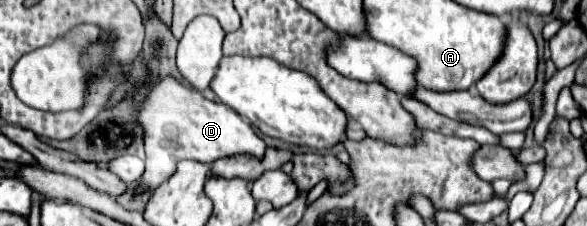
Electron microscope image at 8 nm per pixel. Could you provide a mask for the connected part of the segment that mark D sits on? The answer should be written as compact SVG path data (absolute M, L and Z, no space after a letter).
M141 53L123 67L123 81L113 89L109 101L105 103L105 109L113 109L123 97L135 93L139 85L147 85L145 101L139 105L137 113L137 123L143 129L147 155L147 169L141 177L141 185L145 189L155 189L165 179L169 179L175 173L177 161L183 159L211 165L221 157L231 157L237 153L251 153L255 157L263 157L267 145L255 135L253 127L239 113L235 113L223 103L205 99L197 89L185 87L175 77L163 77L153 83Z

